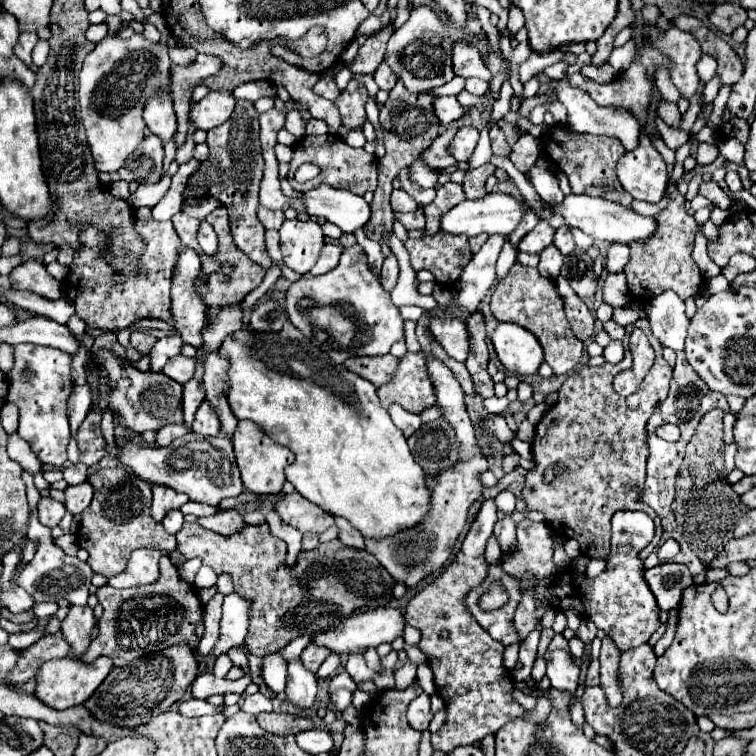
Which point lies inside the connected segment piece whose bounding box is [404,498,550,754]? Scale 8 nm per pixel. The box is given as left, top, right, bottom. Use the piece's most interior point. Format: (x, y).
(477, 690)

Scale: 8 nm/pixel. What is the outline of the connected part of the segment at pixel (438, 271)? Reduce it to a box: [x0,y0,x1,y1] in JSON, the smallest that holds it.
[404,232,472,286]

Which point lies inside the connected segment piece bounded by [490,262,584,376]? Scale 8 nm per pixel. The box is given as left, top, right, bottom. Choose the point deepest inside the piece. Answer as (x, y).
(524, 297)

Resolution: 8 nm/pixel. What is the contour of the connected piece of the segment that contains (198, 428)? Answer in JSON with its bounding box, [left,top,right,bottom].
[192,402,220,436]

